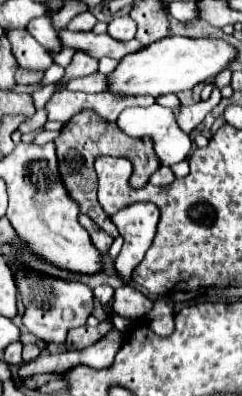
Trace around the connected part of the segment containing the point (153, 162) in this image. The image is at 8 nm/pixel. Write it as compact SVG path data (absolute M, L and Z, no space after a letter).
M77 114L77 118L73 118L73 122L63 126L59 138L55 140L55 146L57 146L61 182L67 188L69 196L77 202L79 212L87 214L111 238L117 238L119 232L117 232L115 224L101 210L101 206L97 202L97 180L95 180L95 170L93 170L95 158L99 158L99 156L125 156L125 158L129 158L133 162L133 186L141 188L149 182L151 174L161 166L159 158L153 150L153 140L151 138L141 138L141 140L129 138L115 124L101 122L101 118L97 118L95 114Z

